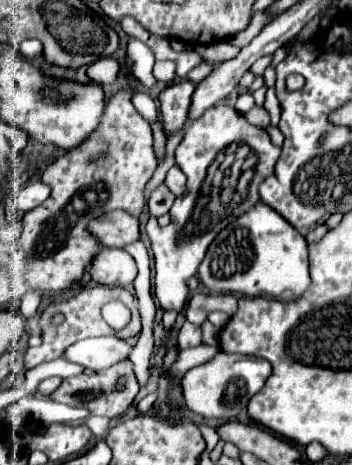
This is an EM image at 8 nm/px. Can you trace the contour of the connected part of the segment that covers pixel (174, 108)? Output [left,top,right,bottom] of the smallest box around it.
[158,79,196,133]

